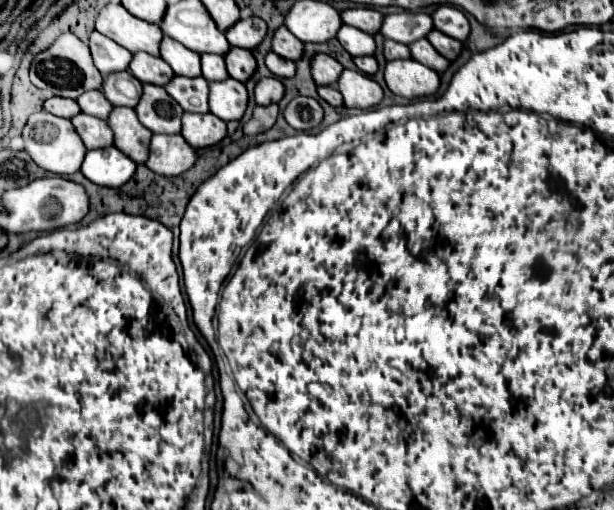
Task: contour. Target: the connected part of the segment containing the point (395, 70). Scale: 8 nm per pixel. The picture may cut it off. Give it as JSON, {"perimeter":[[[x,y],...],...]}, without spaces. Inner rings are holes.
{"perimeter":[[[414,59],[388,61],[384,69],[384,79],[394,95],[406,99],[432,95],[440,87],[438,73]]]}

